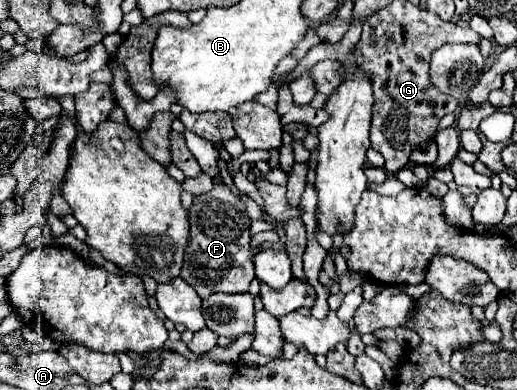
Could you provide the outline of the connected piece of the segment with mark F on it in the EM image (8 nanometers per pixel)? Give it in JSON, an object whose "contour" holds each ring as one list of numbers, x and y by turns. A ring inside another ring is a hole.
{"contour":[[213,185,209,193,197,195,191,209,191,243,185,249,185,265,181,277,199,293,201,299,207,299,213,293,243,293,249,289,253,273,253,249,249,245,249,225,251,219,245,213,245,205,231,193,227,185]]}

